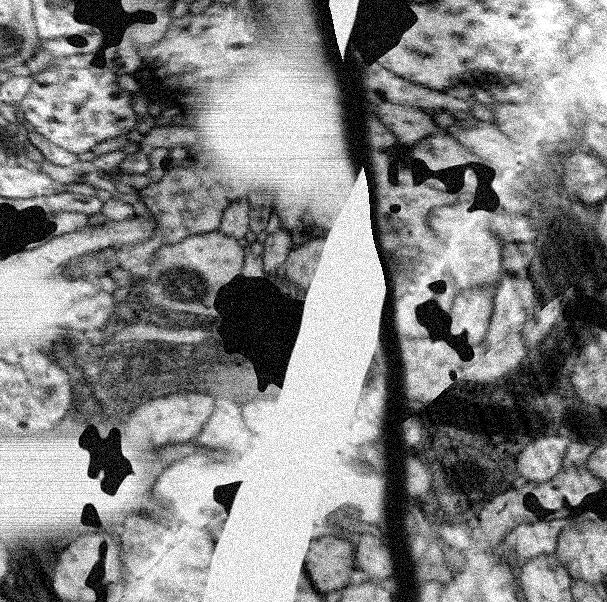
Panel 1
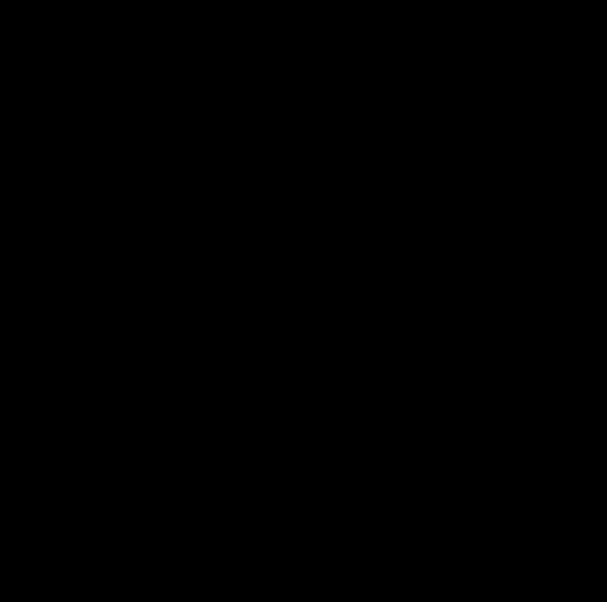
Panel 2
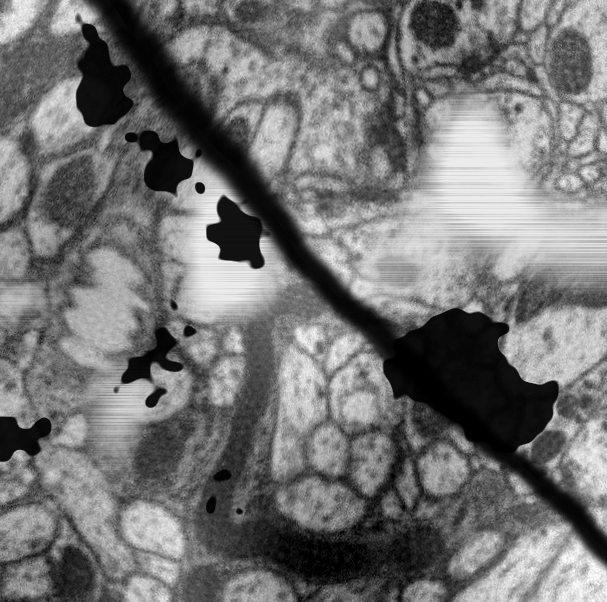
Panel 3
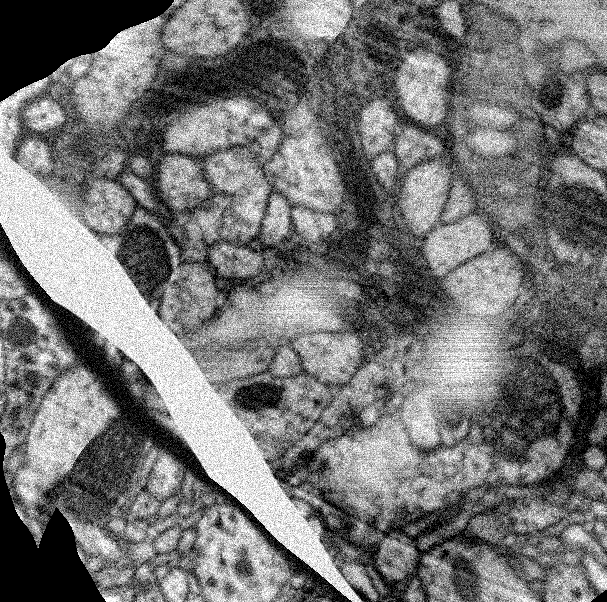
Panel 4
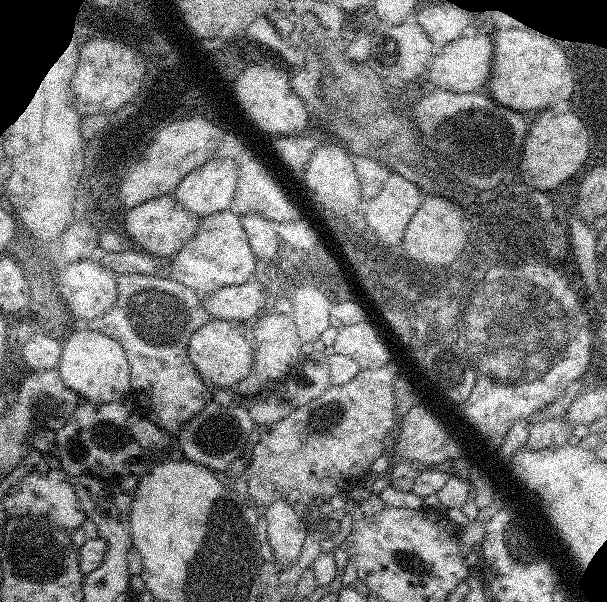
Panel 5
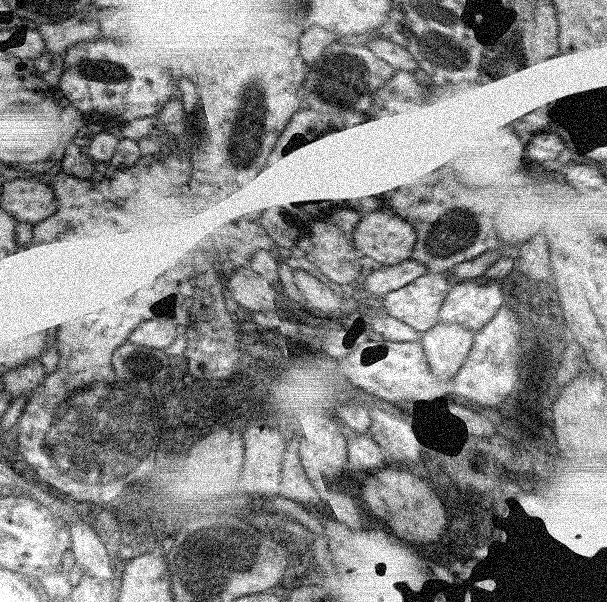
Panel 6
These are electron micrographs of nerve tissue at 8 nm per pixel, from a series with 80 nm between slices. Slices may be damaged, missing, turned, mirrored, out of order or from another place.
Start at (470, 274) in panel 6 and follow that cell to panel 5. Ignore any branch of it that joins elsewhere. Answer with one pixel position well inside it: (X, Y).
(129, 262)

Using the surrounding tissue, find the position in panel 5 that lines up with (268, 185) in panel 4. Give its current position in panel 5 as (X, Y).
(240, 220)

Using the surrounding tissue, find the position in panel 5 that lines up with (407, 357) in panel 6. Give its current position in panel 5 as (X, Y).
(258, 186)

